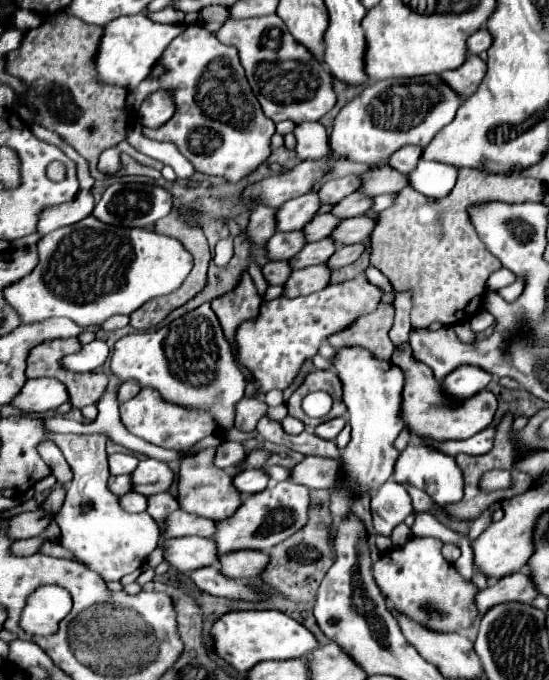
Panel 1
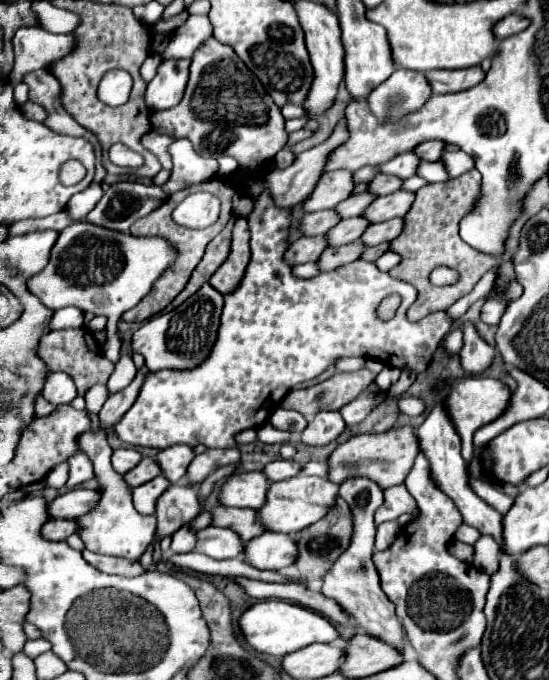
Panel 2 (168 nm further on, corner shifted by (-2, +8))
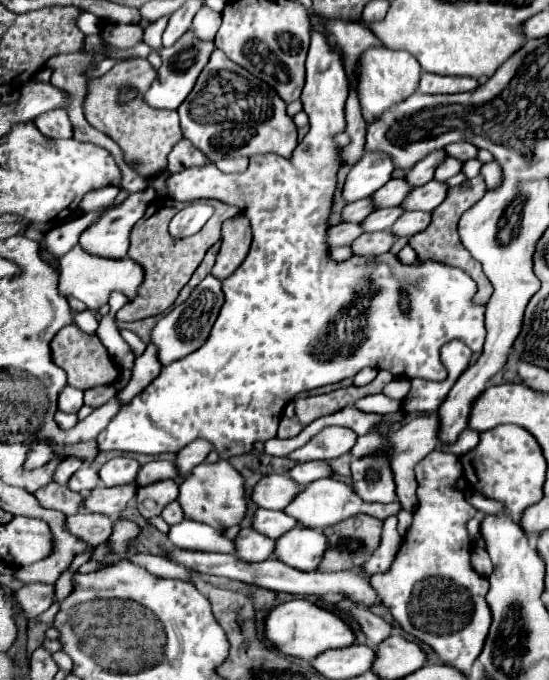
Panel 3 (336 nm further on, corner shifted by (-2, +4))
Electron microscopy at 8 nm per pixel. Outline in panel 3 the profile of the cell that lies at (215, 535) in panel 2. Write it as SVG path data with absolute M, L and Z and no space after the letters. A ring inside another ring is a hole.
M242 529L236 539L236 557L246 561L266 561L274 557L276 541L256 529Z

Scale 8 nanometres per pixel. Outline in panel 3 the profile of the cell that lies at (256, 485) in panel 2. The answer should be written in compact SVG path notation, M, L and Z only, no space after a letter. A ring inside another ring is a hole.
M266 475L252 493L252 499L258 507L264 509L284 509L288 503L294 501L294 497L302 491L302 485L298 485L288 475Z

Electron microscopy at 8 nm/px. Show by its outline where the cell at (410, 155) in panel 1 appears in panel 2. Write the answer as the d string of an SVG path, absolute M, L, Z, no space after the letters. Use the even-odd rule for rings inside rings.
M424 141L420 145L414 147L414 153L422 159L422 161L438 161L442 155L442 141Z

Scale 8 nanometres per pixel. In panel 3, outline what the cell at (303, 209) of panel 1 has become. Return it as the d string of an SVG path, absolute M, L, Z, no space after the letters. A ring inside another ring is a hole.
M368 151L364 157L352 167L346 185L344 185L344 199L348 203L358 201L362 197L370 197L380 187L384 187L394 173L394 163L388 153Z

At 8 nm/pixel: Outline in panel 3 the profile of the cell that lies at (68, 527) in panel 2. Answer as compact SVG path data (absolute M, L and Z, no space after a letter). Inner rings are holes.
M78 513L66 519L68 531L72 531L74 535L78 535L80 539L84 539L86 543L90 543L92 547L102 545L104 541L108 541L108 537L112 535L112 517L102 515L102 513Z

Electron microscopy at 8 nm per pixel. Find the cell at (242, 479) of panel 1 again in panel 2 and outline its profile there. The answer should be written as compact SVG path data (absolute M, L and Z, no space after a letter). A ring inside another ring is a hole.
M278 459L278 461L268 463L268 465L262 469L262 473L266 475L266 479L268 479L270 483L274 483L274 481L282 481L282 479L288 479L288 477L298 475L298 473L300 473L300 467L302 467L302 465L296 463L296 461Z

